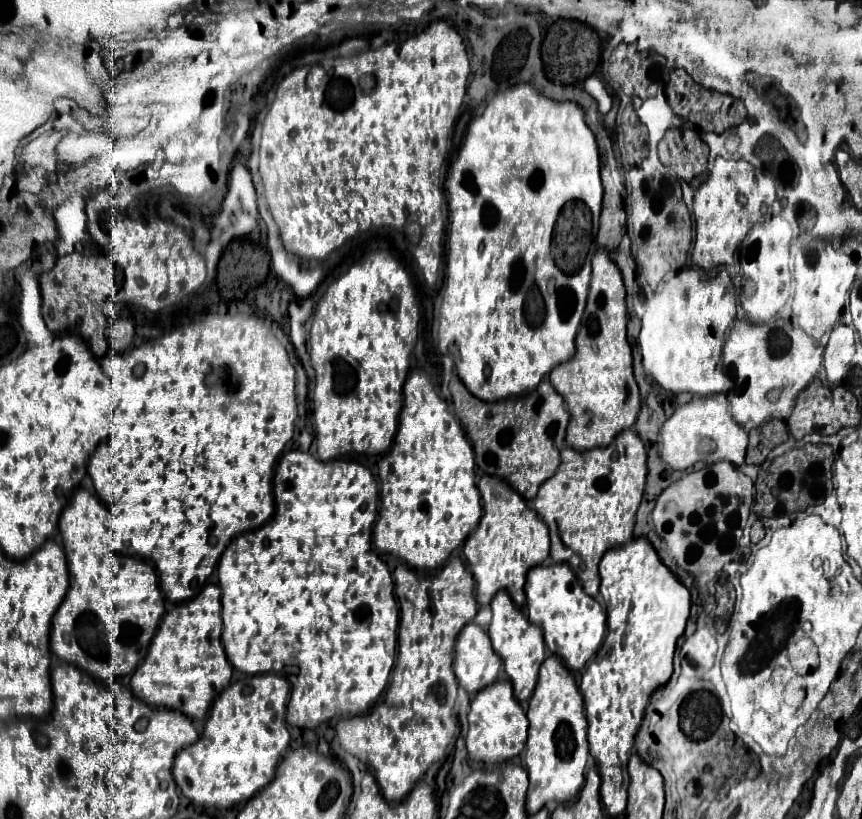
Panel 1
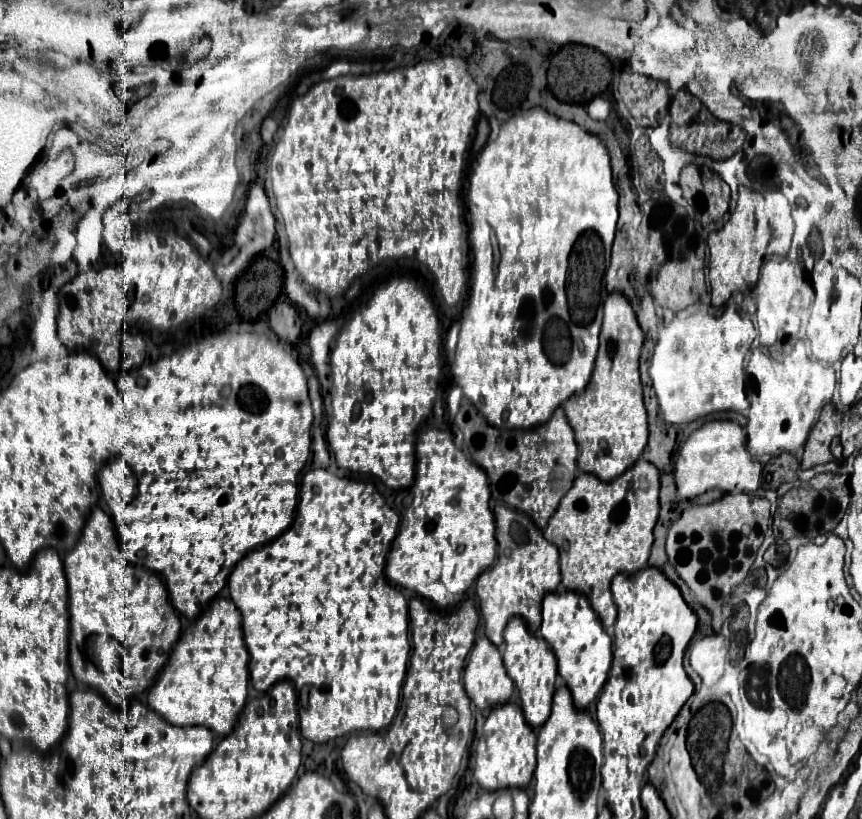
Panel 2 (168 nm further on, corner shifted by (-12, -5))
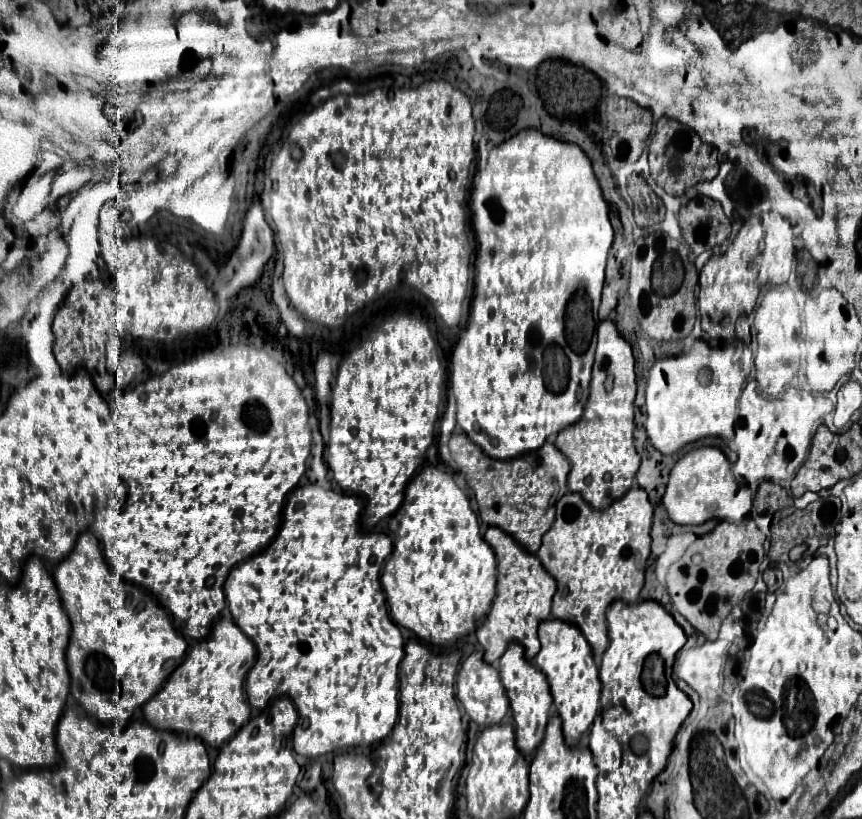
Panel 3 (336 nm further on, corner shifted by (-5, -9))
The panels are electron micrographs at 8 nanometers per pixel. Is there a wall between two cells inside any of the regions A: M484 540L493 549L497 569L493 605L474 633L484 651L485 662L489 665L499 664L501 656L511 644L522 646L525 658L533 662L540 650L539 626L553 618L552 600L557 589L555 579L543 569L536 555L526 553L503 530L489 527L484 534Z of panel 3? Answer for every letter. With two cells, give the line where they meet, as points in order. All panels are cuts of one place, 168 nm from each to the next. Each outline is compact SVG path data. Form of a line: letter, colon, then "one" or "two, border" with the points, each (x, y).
A: one

